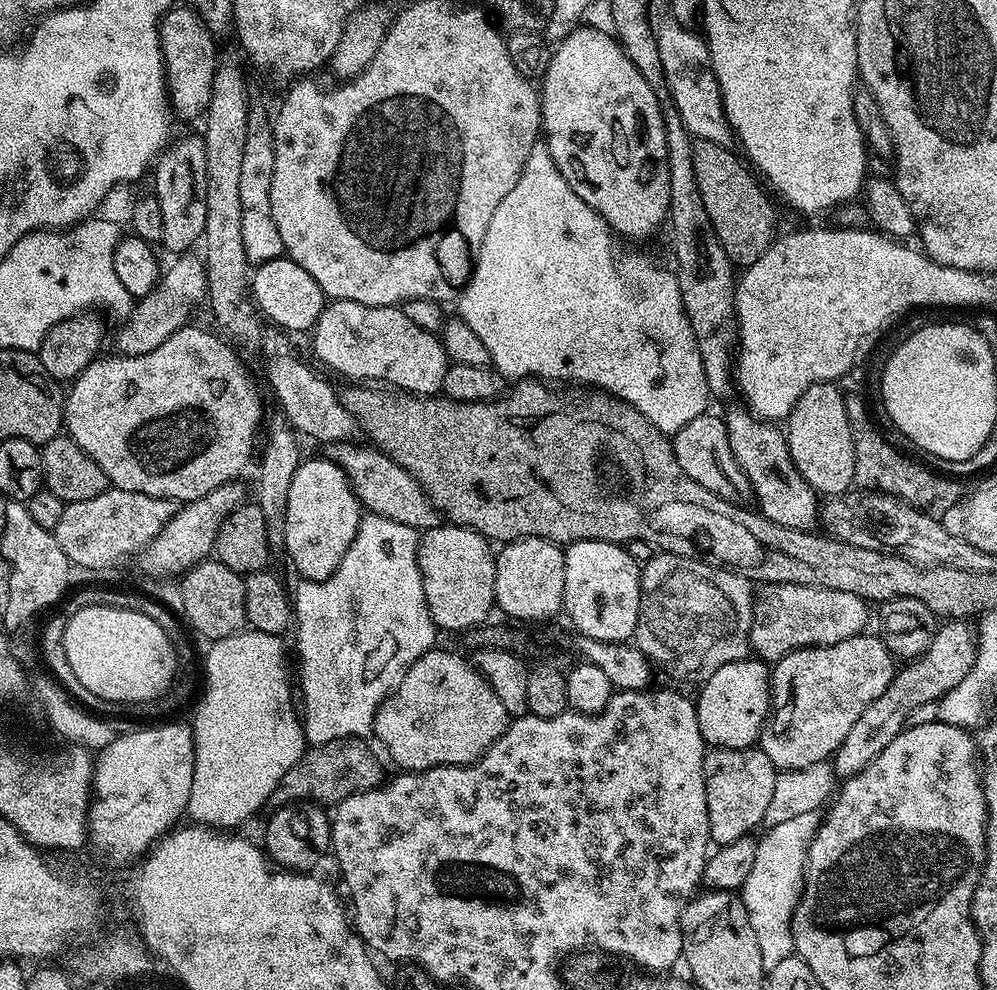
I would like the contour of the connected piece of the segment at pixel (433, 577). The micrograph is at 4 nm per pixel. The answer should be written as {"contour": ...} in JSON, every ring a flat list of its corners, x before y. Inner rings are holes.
{"contour":[[439,526,425,531,416,546,416,561,422,574,428,613,437,629,463,634,470,628,479,628,491,617,488,615,494,612,496,603,496,557,493,545,480,533,459,526]]}

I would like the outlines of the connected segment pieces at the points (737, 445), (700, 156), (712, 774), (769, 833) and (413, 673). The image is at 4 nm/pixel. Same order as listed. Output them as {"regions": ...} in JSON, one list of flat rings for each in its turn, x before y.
{"regions":[[[739,407,730,409,728,416,726,415,730,450,750,482,755,503,760,503,757,504,758,510,766,518,782,526,815,529,822,512,822,504,810,482,806,482,806,478,798,474,794,458,790,458,787,435,781,429,779,432,775,423,752,415,747,407]],[[696,140,692,146,694,178,698,178,698,194,702,194,702,206,706,206,706,214,718,242,722,242,722,250,726,250,733,265,747,266,762,258,776,239,776,208,772,205,773,197,753,175,749,165,739,155,736,157,732,150,718,142]],[[758,746,750,748,718,748,713,747,704,753,704,785,706,786,706,810,708,811,708,821,710,822,710,840,713,845,729,844,730,842,738,842,738,838,755,833,756,827,764,824,764,815,768,809,770,798,774,791,774,778,778,769,772,765,770,758,766,758,766,754]],[[810,811,809,813,801,813,799,816,792,817,791,820,783,821,781,825,768,828,765,831,766,835,761,835,761,838,757,841,753,869,750,870,749,877,746,878,746,882,743,883,743,886,740,889,740,897,743,904,746,906,746,912,750,917,750,924,754,929,754,934,757,935,758,948,762,953,762,960,765,971,772,971,774,966,778,966,778,962,782,962,782,959,793,955,793,952,795,951,792,932,793,912,796,909,798,901,800,901,801,890,804,888,804,864,805,858,808,856,808,848,812,844,813,838,816,836,817,830,820,828,821,819,822,816,820,812]],[[427,652,408,667,402,682,380,703,376,712,375,739,384,743,388,756,397,764,397,769,422,772,426,768,437,768,443,764,472,764,487,752,510,723,506,706,498,702,498,694,490,690,486,678,472,667,467,659,452,652]]]}

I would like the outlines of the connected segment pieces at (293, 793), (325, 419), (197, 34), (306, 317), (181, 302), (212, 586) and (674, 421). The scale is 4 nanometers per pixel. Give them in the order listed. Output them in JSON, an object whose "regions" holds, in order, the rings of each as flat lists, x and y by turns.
{"regions":[[[351,736,334,738,334,742,309,747,302,758,298,758,298,762,294,762,294,766,282,774,278,786,272,792,271,807,283,808,285,804,302,800,310,800,321,806,335,806,350,798,350,794,379,787,384,780,382,768,367,744,365,739]],[[299,355,293,360,288,356,262,356,264,370,272,392,280,403,279,411,301,437,309,436,312,440,322,440,324,444,351,441,357,435,358,425,350,410,341,403,341,393,332,389,316,372,311,372]],[[173,6,164,13,160,21,160,49,164,55,164,79,168,85,168,98,172,111,177,117,192,120,195,116,203,117,211,101,211,90,214,89,214,76,218,67,216,60,217,37,202,22,202,18,192,8]],[[287,258,261,264,251,273,250,296,257,309,265,317,268,315,277,324,277,329,287,333,307,333,315,328,316,320,326,303,324,291,318,286,318,282,314,282,314,278,310,278,310,274,302,270,302,266]],[[189,250,177,255,172,265,163,269,160,282,150,294,139,297,133,303,128,316,119,321,120,329,116,332,115,351,122,356,150,354,157,346,162,346,170,334,189,323,192,311,199,304,205,303,208,295,207,265,195,251]],[[209,558,201,560,199,564,183,573,180,582,180,604,184,607,185,616,183,619,188,619,193,630,205,636,205,641,233,636,245,627,246,590,241,573,230,570,230,566,220,560]],[[537,146,530,154,514,190,510,190,510,194,506,194,506,198,498,202,498,210,494,210,494,218,490,218,486,238,474,256,472,277,468,279,468,285,458,297,458,316,466,322,466,326,470,326,470,330,474,330,474,334,478,334,478,338,486,345,486,350,490,350,490,358,496,371,502,373,509,381,519,382,525,378,539,377,544,382,563,382,568,386,587,386,608,392,634,406,634,410,638,410,646,418,650,418,650,422,654,422,658,430,674,434,682,430,686,422,691,422,709,411,710,393,702,358,698,354,694,330,684,309,682,290,678,286,675,271,668,269,667,272,666,269,651,264,644,256,623,252,617,243,617,237,604,218,590,206,586,206,586,202,582,202,582,198,574,194,574,190,570,190,566,178,562,178,558,166,554,166,554,158,550,158,547,147]]]}

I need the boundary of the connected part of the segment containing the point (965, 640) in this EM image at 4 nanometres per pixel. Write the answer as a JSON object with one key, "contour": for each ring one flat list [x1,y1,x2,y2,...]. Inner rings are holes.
{"contour":[[967,619,941,623,935,629,932,641,925,652,916,659,909,659,897,671,890,686,886,686,886,690,882,690,882,694,878,694,878,698,874,698,874,702,870,702,870,706,862,710,858,722,850,726,846,742,842,742,834,757,837,777,847,778,853,776,855,772,861,772,875,756,886,750,886,746,890,746,890,742,894,742,898,733,904,731,909,723,908,716,914,715,919,708,926,707,931,700,932,703,938,702,954,686,958,686,958,682,966,678,966,674,970,674,976,661,978,636,973,625,971,628,968,624,971,623]]}

